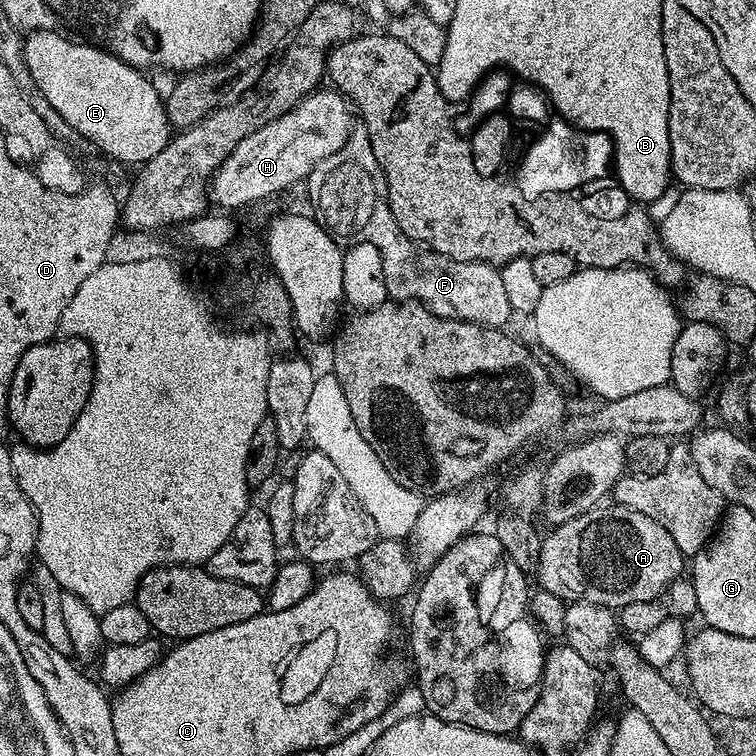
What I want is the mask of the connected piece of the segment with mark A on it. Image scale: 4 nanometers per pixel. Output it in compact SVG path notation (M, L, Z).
M597 506L588 513L565 524L557 524L552 533L540 542L540 557L534 569L534 577L543 591L554 594L565 602L584 601L600 604L604 608L619 610L634 602L650 602L658 598L675 580L681 579L686 568L686 557L674 546L674 538L646 514L638 514L629 508Z

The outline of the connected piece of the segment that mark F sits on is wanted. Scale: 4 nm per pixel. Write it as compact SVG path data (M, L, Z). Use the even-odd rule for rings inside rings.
M362 126L353 127L346 142L330 158L318 162L309 174L306 187L308 187L308 200L316 207L315 215L319 224L344 246L370 242L378 246L378 254L382 254L382 274L386 274L388 294L393 301L416 300L434 314L449 316L451 320L465 320L471 324L480 324L483 328L505 327L504 323L514 316L510 301L506 298L505 287L500 277L501 269L482 262L458 262L446 258L442 254L421 246L413 240L407 231L400 229L396 221L397 213L388 201L388 183L384 172L378 166L378 158L374 158L374 146L370 142L370 134Z

